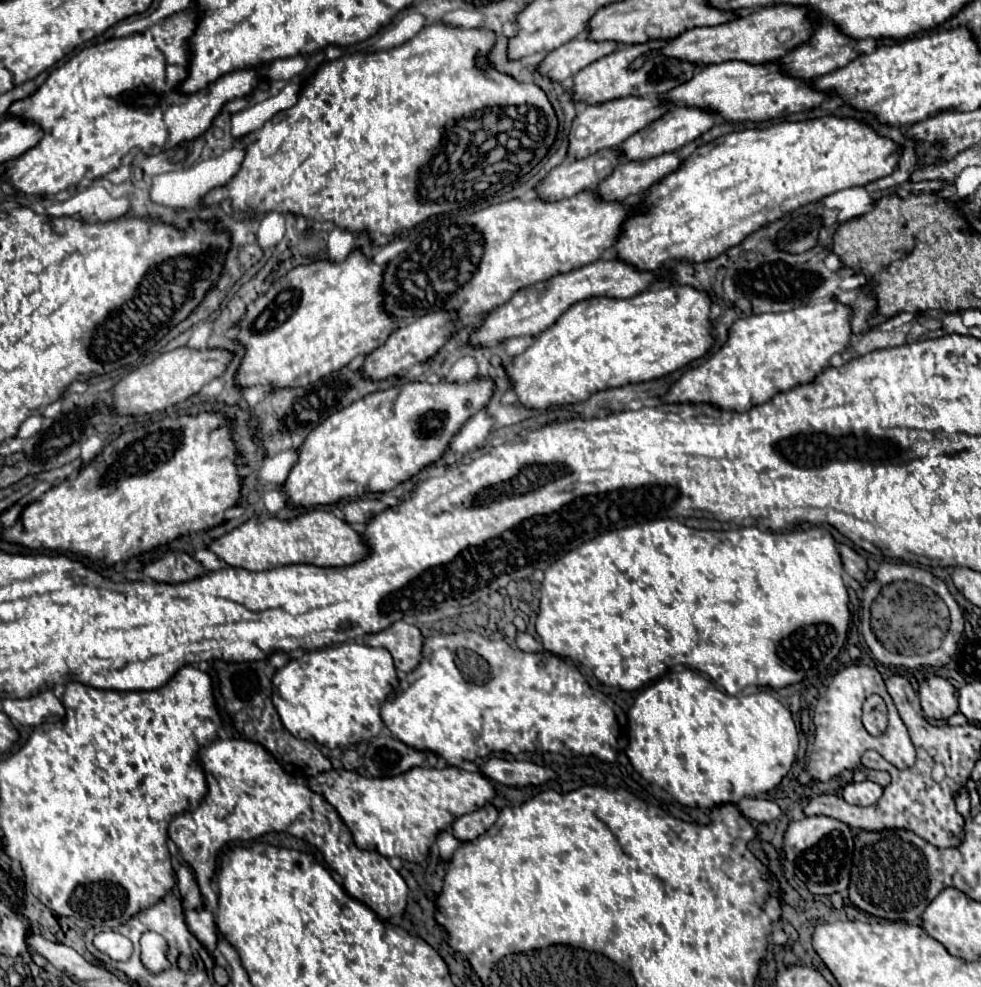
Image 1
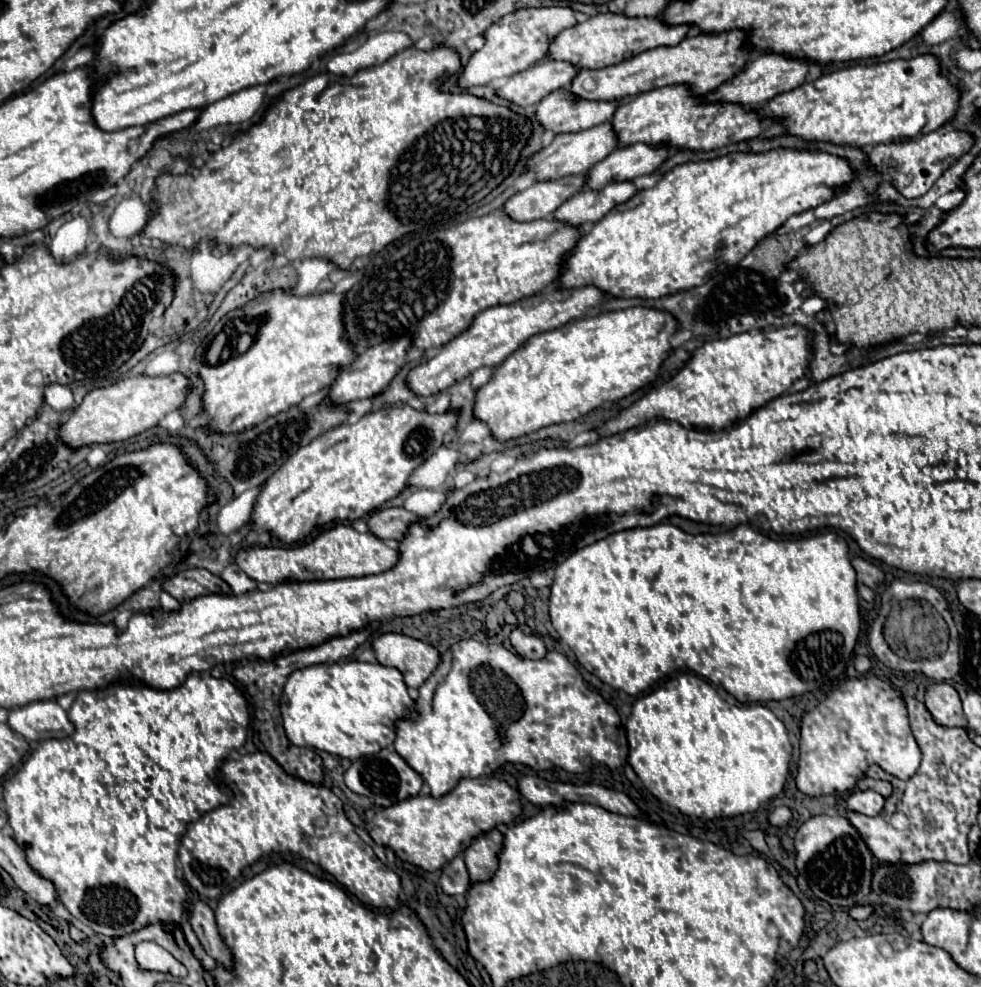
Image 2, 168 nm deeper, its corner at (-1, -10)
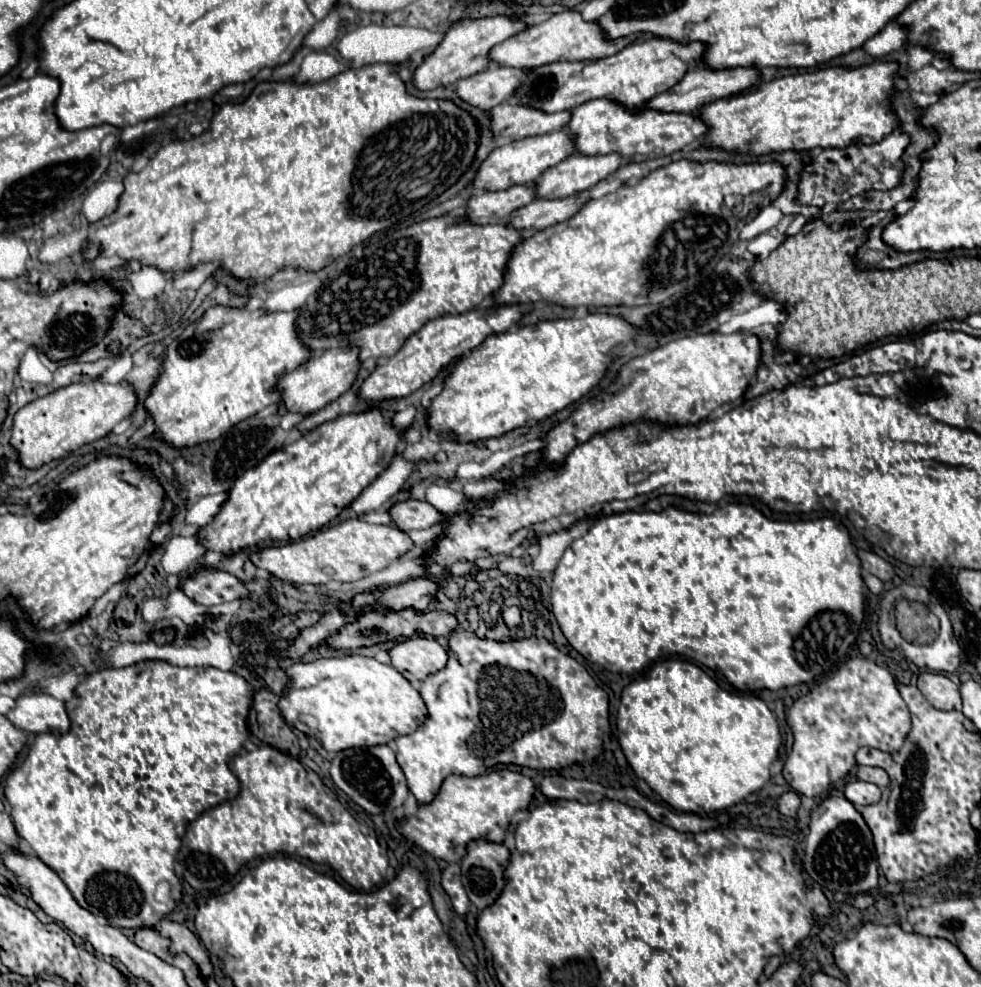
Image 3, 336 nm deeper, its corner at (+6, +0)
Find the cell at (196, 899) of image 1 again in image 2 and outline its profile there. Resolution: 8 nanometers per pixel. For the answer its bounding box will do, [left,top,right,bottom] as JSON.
[190,901,232,967]

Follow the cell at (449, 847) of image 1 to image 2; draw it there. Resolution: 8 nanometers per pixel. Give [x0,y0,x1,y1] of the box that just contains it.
[440,857,470,897]

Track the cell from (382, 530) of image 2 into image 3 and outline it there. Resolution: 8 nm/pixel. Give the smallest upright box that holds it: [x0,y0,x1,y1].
[389,499,443,531]

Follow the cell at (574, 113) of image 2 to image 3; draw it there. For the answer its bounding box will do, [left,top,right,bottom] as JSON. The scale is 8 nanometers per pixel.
[491,103,571,139]

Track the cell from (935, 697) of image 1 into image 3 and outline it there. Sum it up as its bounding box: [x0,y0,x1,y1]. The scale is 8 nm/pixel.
[917,673,961,711]

